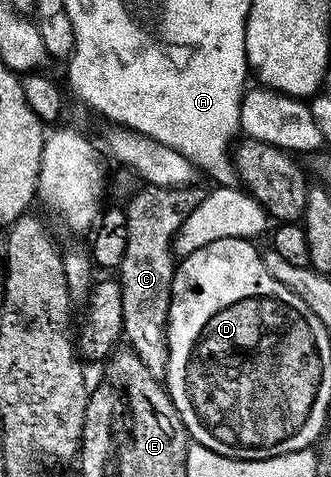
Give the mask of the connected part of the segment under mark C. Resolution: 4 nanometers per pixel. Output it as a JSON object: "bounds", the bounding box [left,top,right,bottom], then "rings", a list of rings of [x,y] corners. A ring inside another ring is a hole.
{"bounds":[119,186,202,379],"rings":[[[145,186],[128,197],[125,213],[127,214],[127,250],[123,254],[123,262],[119,269],[119,283],[121,286],[121,297],[123,298],[124,337],[130,348],[136,353],[147,370],[157,379],[165,375],[166,364],[169,361],[168,344],[168,321],[169,307],[171,306],[171,286],[173,285],[173,274],[175,271],[175,257],[171,251],[173,237],[176,236],[185,215],[202,198],[196,187],[186,186],[183,188],[156,188]]]}

